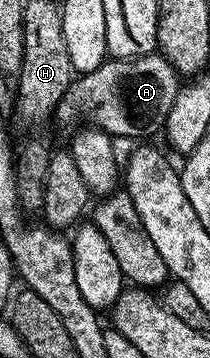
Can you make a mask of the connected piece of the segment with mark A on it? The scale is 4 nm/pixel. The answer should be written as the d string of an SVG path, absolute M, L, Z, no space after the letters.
M158 51L151 52L148 56L134 56L128 60L108 58L103 61L97 70L76 75L71 85L65 90L60 104L56 106L54 119L59 119L63 124L78 125L82 116L88 116L90 123L96 128L108 132L112 138L135 136L151 136L154 132L164 131L169 110L173 106L173 98L177 98L181 87L181 77L175 68Z

